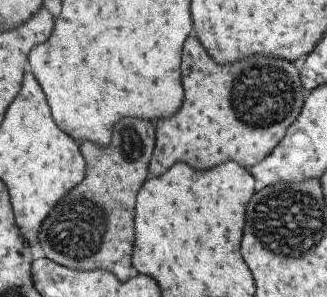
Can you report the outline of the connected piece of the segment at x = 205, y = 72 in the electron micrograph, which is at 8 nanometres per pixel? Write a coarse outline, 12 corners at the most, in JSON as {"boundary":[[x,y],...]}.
{"boundary":[[183,43],[179,111],[155,123],[175,161],[248,169],[307,94],[291,63],[215,65]]}

